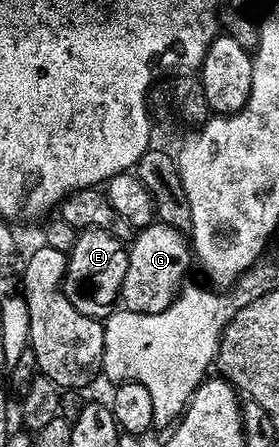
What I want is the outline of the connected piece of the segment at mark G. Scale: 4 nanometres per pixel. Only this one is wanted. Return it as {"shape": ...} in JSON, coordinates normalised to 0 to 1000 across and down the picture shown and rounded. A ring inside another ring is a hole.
{"shape":[[[548,499],[505,510],[470,532],[455,559],[459,595],[452,624],[437,624],[427,680],[484,700],[581,696],[631,667],[663,635],[659,617],[670,615],[674,600],[695,593],[695,568],[663,523],[606,503]]]}

